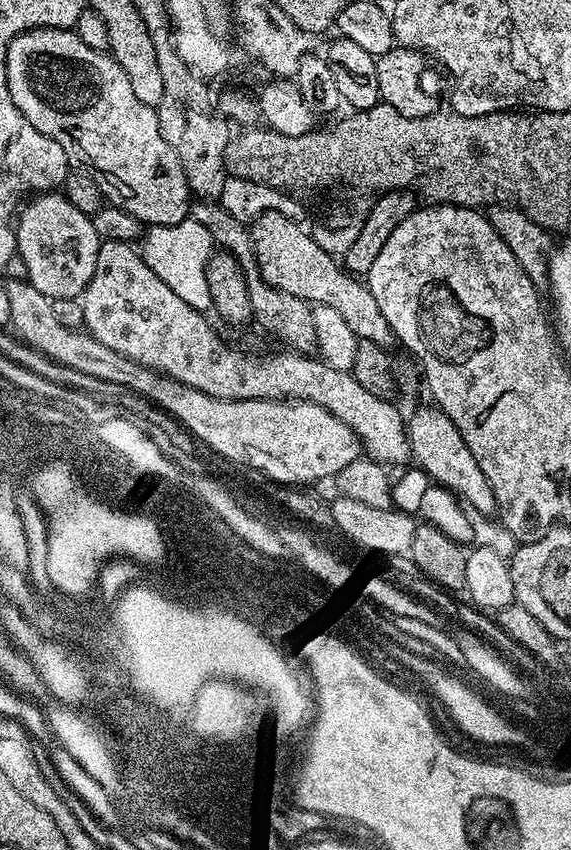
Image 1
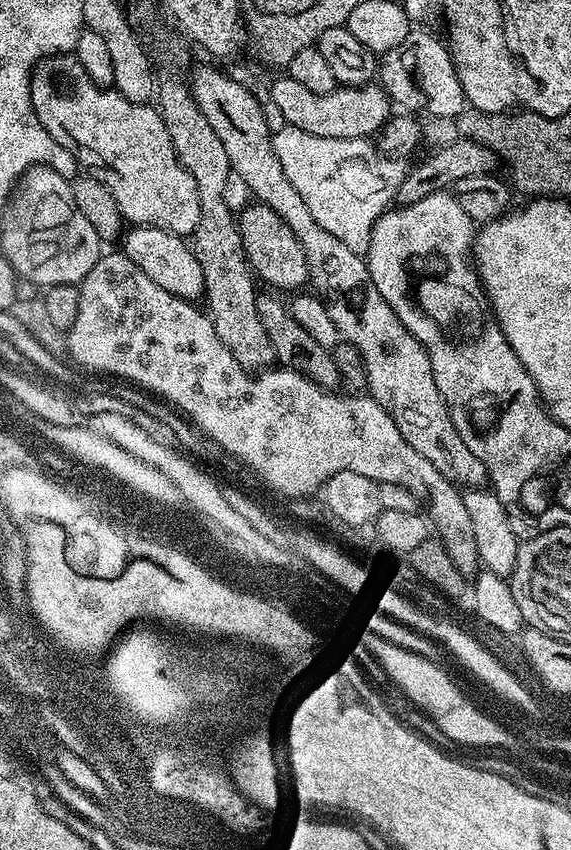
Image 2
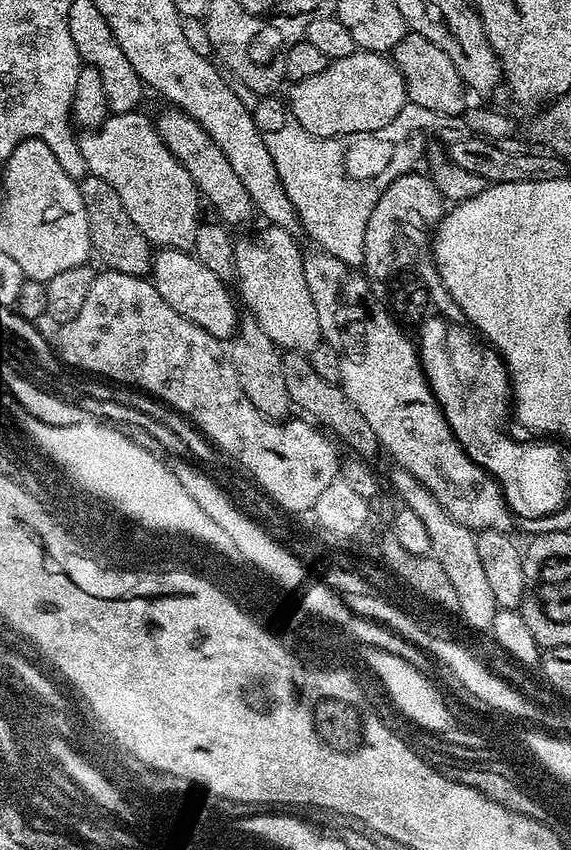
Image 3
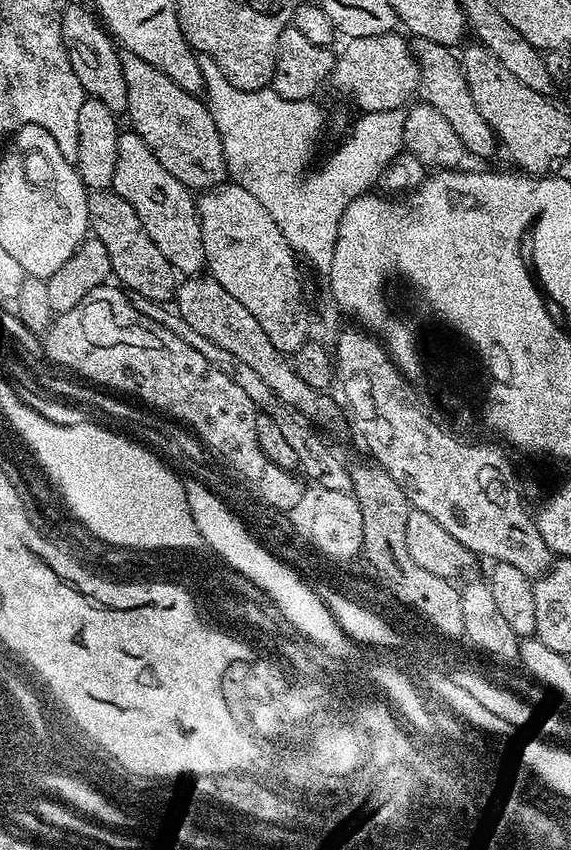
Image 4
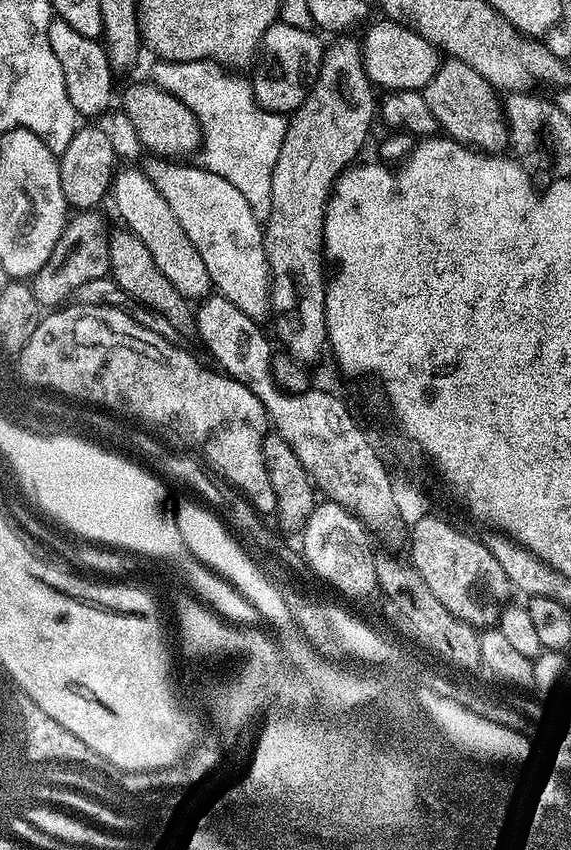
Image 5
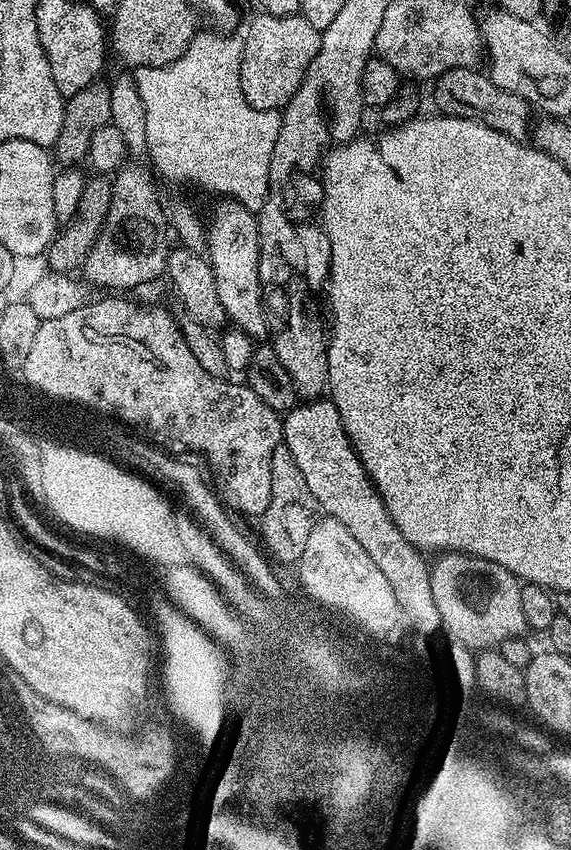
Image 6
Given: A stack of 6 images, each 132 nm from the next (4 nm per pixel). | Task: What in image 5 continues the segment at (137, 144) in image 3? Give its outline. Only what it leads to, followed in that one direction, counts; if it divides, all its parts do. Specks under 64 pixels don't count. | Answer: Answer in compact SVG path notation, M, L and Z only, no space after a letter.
M139 167L128 168L117 171L114 177L114 196L116 192L116 208L120 211L120 216L125 220L127 231L133 232L135 236L139 236L142 242L146 242L146 250L150 250L150 258L154 258L154 266L158 266L162 270L162 274L166 274L166 278L170 278L174 290L178 290L178 294L182 294L190 302L200 302L205 298L213 295L212 279L210 273L206 270L206 265L202 263L202 254L198 254L198 250L194 250L194 242L190 242L190 238L186 238L186 230L182 230L182 226L178 226L178 218L174 214L174 210L170 210L170 202L166 202L166 198L162 198L162 194L158 194L158 190L154 186L154 182L150 182L148 175Z

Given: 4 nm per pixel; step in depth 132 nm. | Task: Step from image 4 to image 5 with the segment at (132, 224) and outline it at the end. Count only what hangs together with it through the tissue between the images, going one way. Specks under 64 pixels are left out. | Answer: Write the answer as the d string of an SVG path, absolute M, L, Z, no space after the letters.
M113 231L108 237L108 257L110 258L110 276L116 280L122 290L129 293L133 301L143 301L158 314L162 314L181 337L197 335L196 308L186 297L178 294L170 278L166 278L166 274L162 274L162 270L154 266L154 258L150 258L150 250L146 250L146 242L142 242L133 232Z

